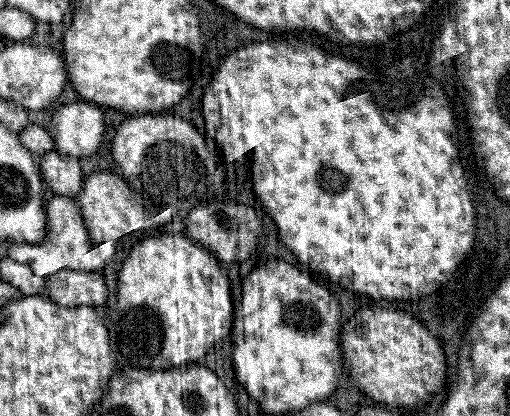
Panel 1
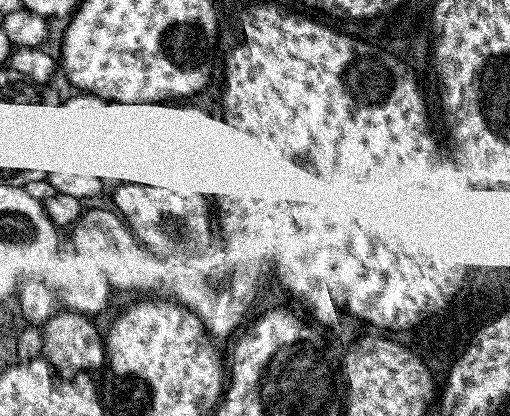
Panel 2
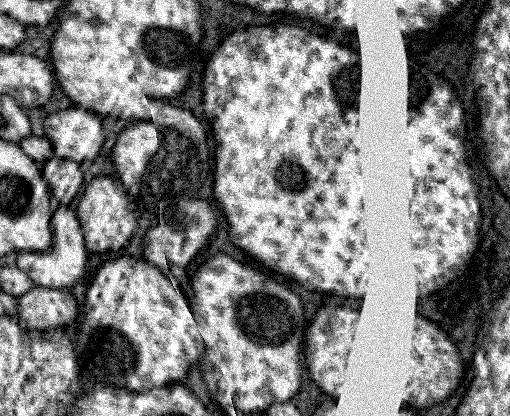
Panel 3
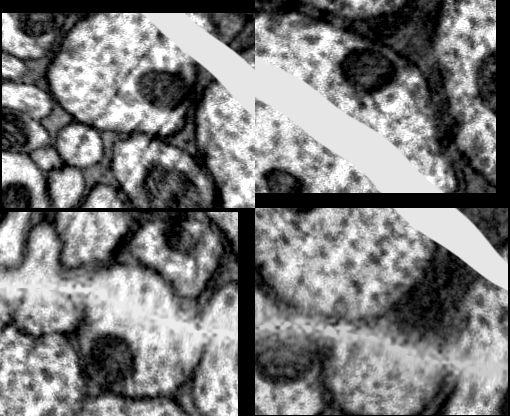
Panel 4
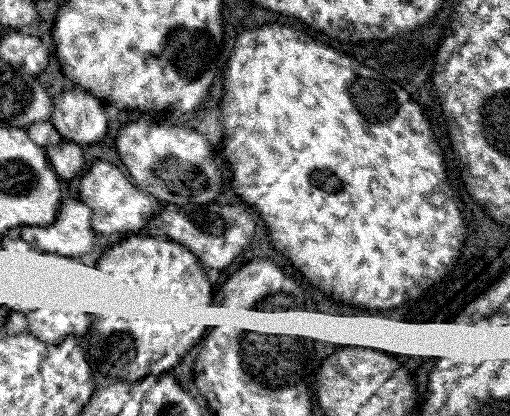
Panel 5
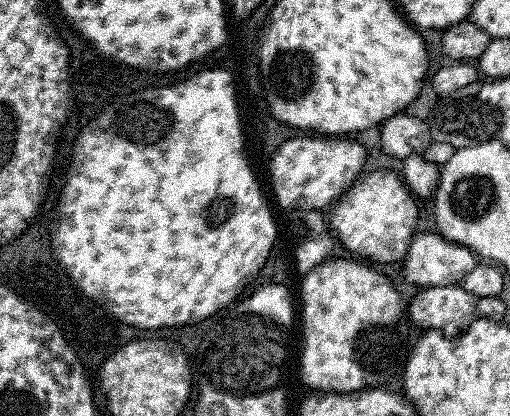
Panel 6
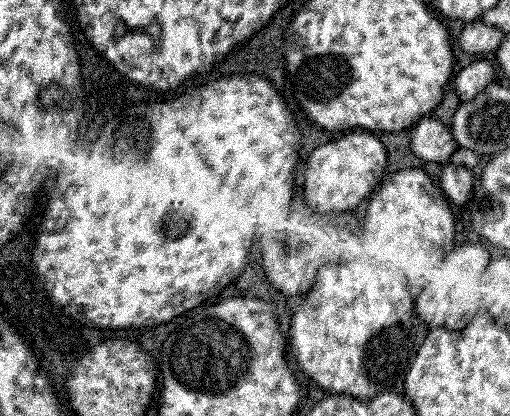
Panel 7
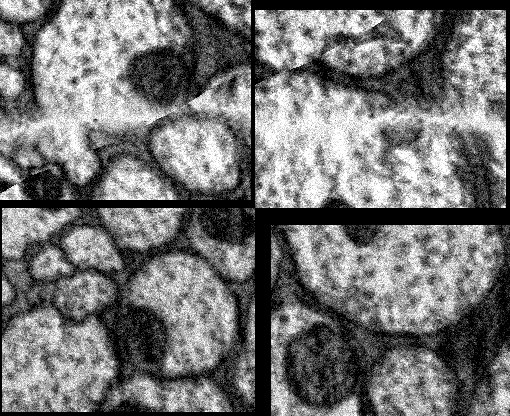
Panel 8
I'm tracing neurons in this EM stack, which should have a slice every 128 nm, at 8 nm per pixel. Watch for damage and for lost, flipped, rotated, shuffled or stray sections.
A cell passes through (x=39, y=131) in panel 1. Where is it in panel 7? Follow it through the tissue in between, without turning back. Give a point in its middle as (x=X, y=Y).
(x=464, y=158)

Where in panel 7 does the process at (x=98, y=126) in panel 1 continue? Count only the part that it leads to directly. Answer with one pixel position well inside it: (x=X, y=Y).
(x=431, y=141)

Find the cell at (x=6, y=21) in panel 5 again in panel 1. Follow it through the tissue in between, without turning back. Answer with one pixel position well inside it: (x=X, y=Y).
(x=12, y=23)

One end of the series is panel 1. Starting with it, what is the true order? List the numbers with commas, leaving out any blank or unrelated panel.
1, 3, 4, 5, 2, 6, 8, 7

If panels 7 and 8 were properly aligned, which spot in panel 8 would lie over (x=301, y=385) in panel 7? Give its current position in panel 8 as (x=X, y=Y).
(x=230, y=369)

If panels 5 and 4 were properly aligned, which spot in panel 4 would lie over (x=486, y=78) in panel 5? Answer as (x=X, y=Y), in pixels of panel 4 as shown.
(x=486, y=44)

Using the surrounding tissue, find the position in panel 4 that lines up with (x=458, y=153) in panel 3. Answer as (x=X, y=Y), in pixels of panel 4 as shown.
(x=427, y=126)

